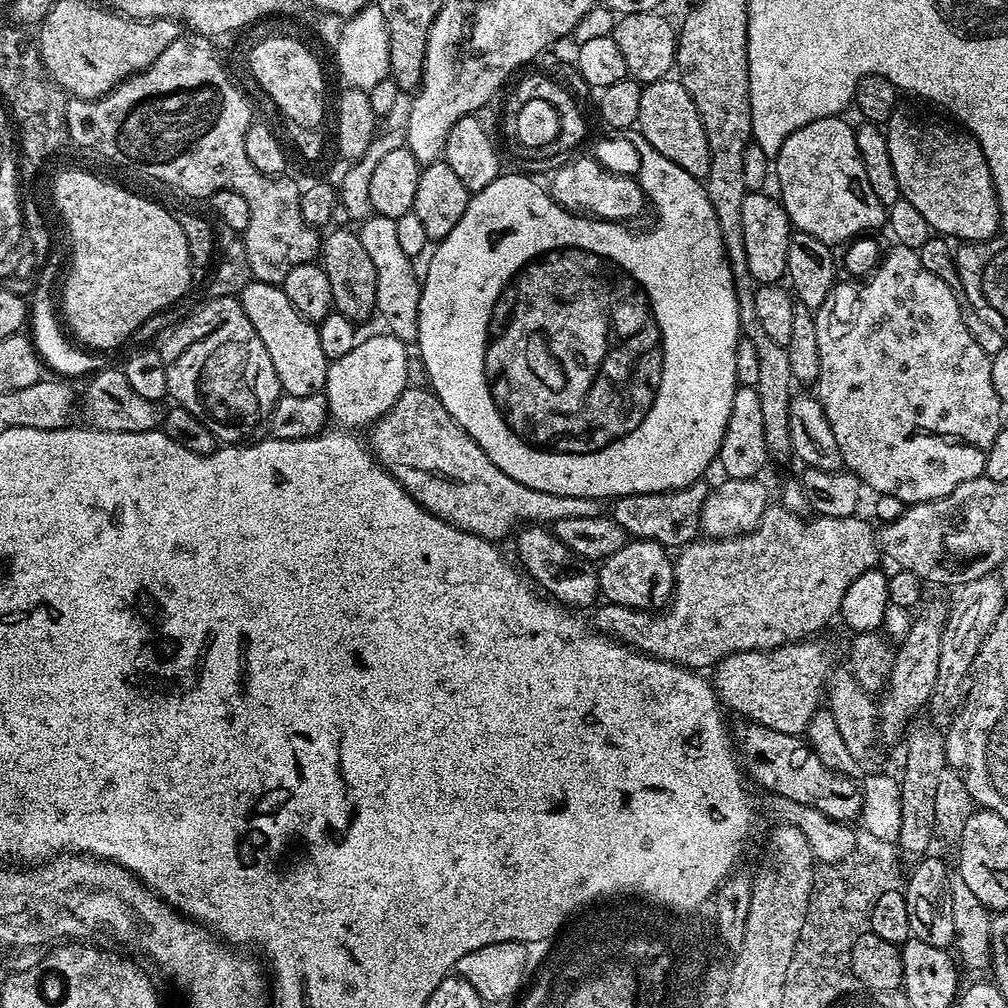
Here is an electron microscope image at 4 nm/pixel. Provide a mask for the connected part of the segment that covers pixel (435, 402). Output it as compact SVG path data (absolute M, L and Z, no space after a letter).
M409 386L394 402L394 406L381 420L371 425L372 440L370 451L376 458L376 463L388 471L412 497L430 514L440 520L453 524L483 540L500 542L503 536L511 537L517 530L529 525L555 525L562 518L594 518L605 515L599 499L590 496L567 496L566 494L550 494L542 490L534 490L525 484L519 484L510 474L506 474L488 457L468 436L468 431L452 417L436 397L436 393L424 386Z

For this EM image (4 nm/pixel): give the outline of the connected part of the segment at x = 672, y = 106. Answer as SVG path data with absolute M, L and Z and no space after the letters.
M665 78L647 85L642 91L642 106L638 110L638 131L640 135L658 150L674 166L682 166L686 174L697 178L707 177L710 168L710 150L706 142L706 130L702 130L702 118L690 98L690 94L681 86L679 79Z

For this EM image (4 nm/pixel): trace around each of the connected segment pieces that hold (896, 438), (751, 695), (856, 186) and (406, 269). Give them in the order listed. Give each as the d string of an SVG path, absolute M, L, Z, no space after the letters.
M901 246L894 248L893 252L889 256L887 253L875 271L861 283L865 283L861 288L855 288L854 285L843 284L843 282L837 283L832 293L826 298L826 302L822 302L822 306L815 309L821 370L814 388L818 393L826 418L830 422L830 430L834 430L834 442L838 442L838 450L844 459L843 467L860 479L865 489L873 488L873 493L893 496L901 500L904 505L911 506L942 498L958 486L962 486L962 482L970 482L984 475L986 454L1002 427L1002 421L1000 421L1002 405L994 390L994 378L990 378L992 357L986 354L986 350L982 350L982 346L978 346L978 342L974 342L974 334L970 334L962 318L958 298L954 298L950 286L946 286L946 282L942 282L938 274L930 274L930 270L922 266L917 249Z
M805 638L780 648L769 648L766 652L730 654L715 665L715 672L717 697L729 713L737 712L745 716L745 721L782 734L800 736L807 733L808 724L821 711L830 667L827 650L816 638Z
M839 115L824 116L820 120L810 121L808 125L802 125L786 138L779 154L774 157L774 169L781 182L778 199L784 205L784 213L793 229L810 234L829 246L843 245L861 234L871 233L868 232L871 228L883 229L886 224L886 206L878 202L878 194L870 190L870 181L866 178L866 170L858 154L853 125L840 119Z
M369 215L369 219L358 228L357 236L366 254L373 259L375 273L378 274L376 293L376 312L386 324L389 335L398 337L405 344L415 343L418 332L418 314L420 313L421 283L410 262L409 253L399 245L396 220Z

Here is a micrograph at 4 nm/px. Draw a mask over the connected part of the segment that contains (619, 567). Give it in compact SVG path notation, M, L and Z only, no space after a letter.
M629 539L628 543L622 546L622 550L617 550L610 554L610 558L602 561L598 575L600 591L607 603L630 606L647 613L663 609L671 601L676 586L674 560L669 549L653 540Z

